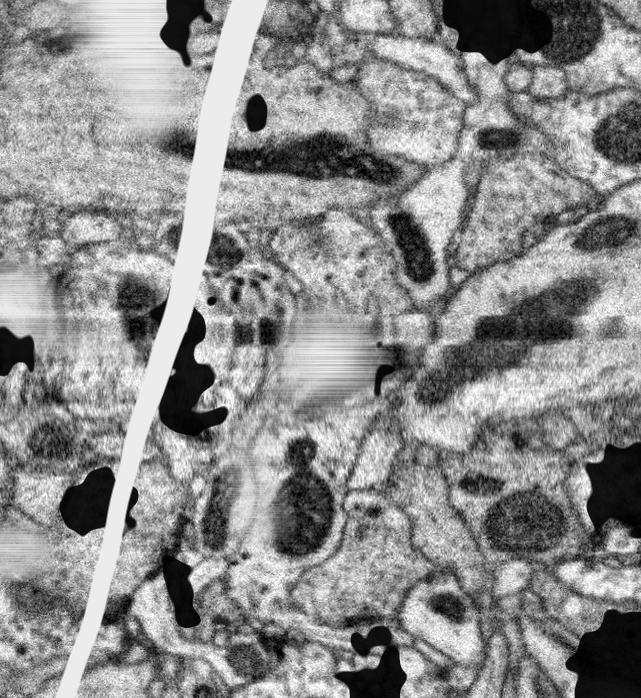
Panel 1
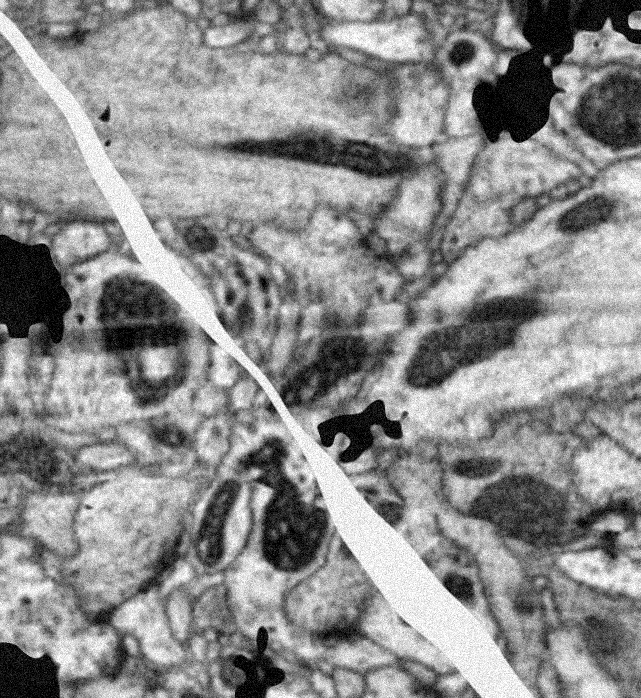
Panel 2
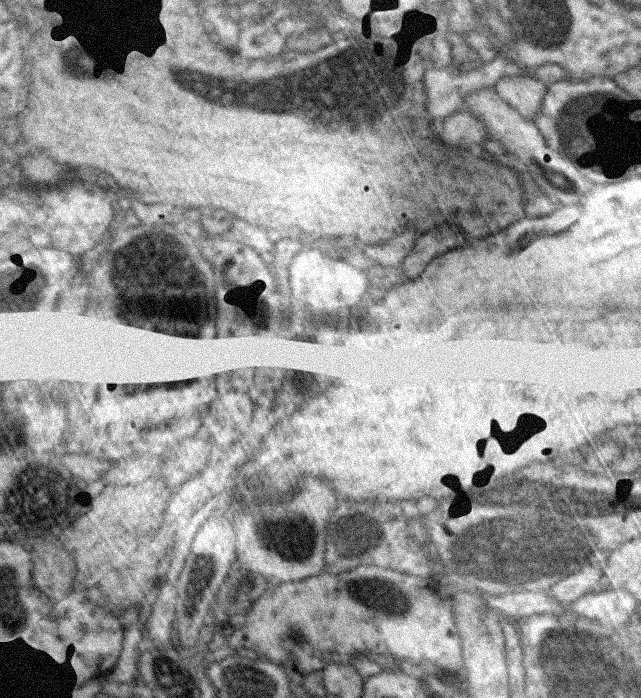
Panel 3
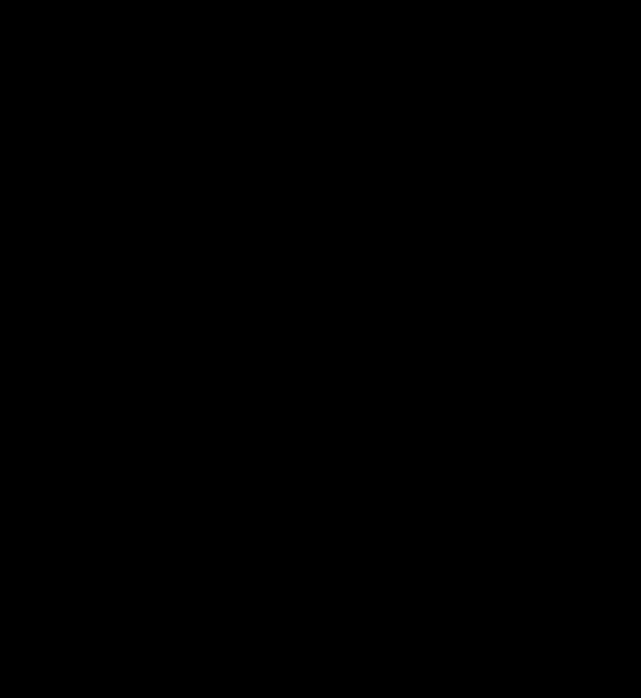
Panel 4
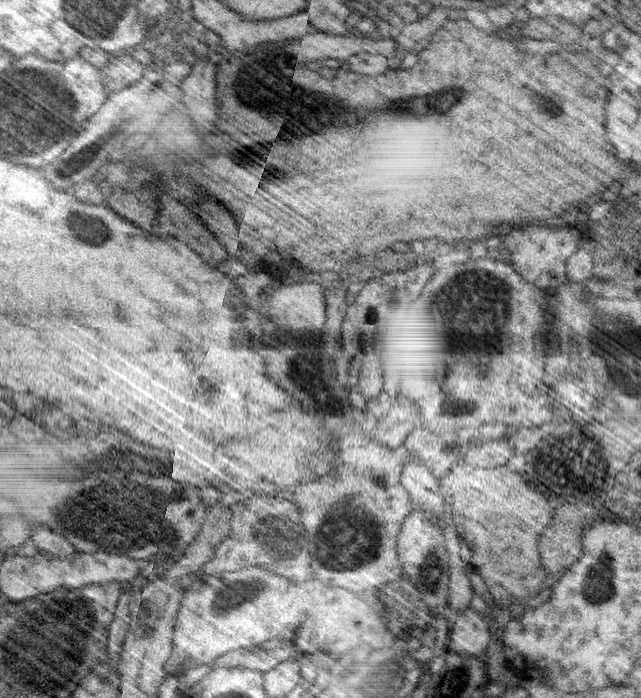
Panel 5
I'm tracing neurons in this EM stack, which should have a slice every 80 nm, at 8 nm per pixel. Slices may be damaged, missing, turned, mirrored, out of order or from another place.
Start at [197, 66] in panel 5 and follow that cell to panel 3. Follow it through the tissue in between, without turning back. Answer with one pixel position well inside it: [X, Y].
[447, 90]

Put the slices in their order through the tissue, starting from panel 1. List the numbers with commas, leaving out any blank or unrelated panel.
1, 2, 5, 3

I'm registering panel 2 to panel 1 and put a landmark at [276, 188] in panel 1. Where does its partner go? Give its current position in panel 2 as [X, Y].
[259, 176]

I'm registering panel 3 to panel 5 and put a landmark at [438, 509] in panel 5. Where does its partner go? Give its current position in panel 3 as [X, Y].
[170, 521]

